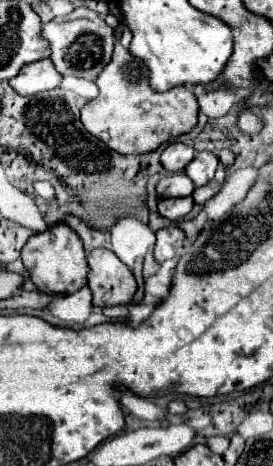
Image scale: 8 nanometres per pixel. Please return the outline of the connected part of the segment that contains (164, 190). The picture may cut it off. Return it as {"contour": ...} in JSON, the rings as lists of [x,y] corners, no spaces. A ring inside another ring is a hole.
{"contour":[[[185,173],[167,175],[157,185],[159,197],[189,197],[193,193],[193,189],[195,189],[195,185]]]}

